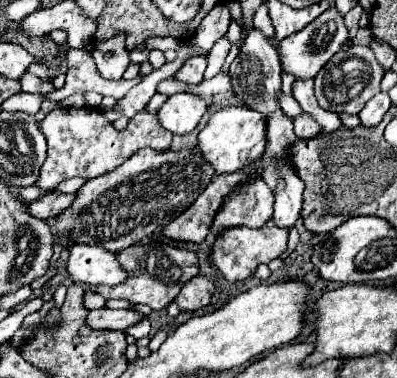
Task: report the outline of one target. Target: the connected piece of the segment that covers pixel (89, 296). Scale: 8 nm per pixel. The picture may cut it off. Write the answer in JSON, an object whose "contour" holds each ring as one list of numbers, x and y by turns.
{"contour":[[86,292,86,294,84,294,84,308,86,308,86,310,102,308,104,302,106,302,106,300,104,300,100,294,96,294,96,292]]}

